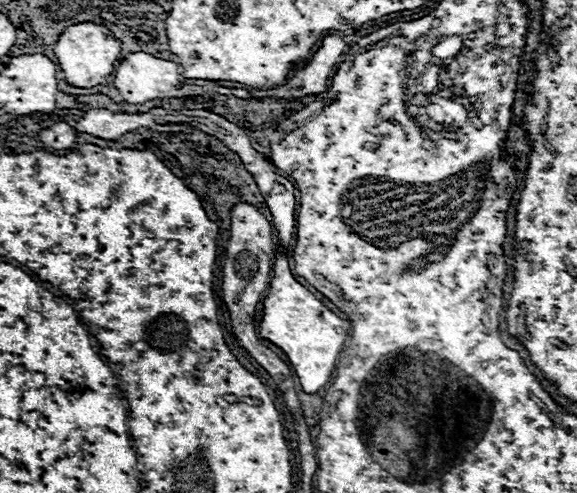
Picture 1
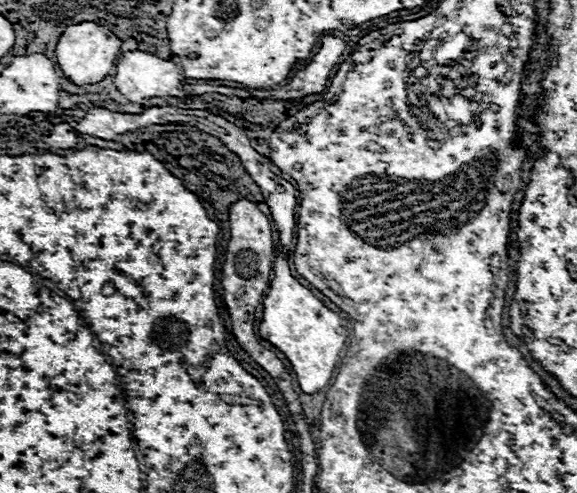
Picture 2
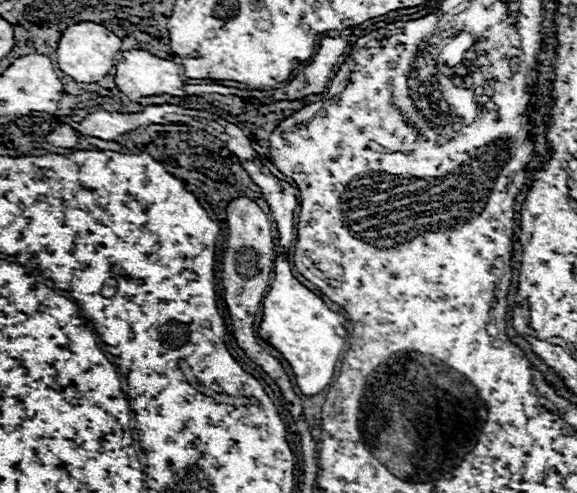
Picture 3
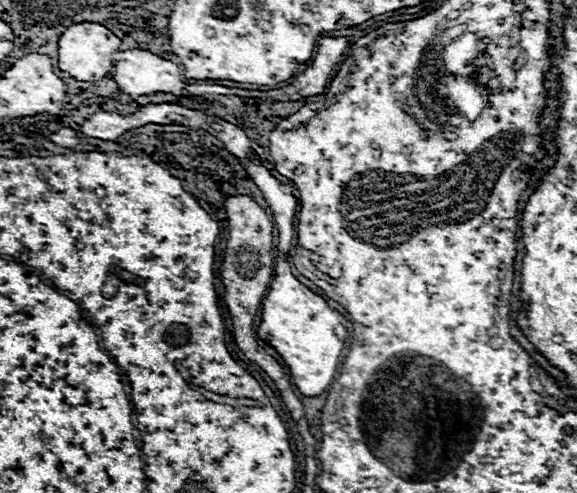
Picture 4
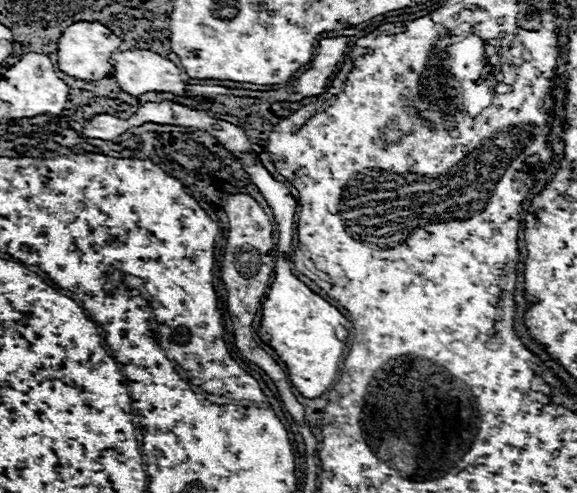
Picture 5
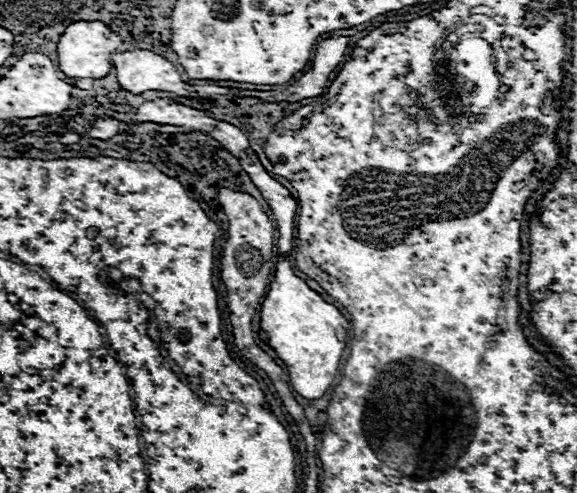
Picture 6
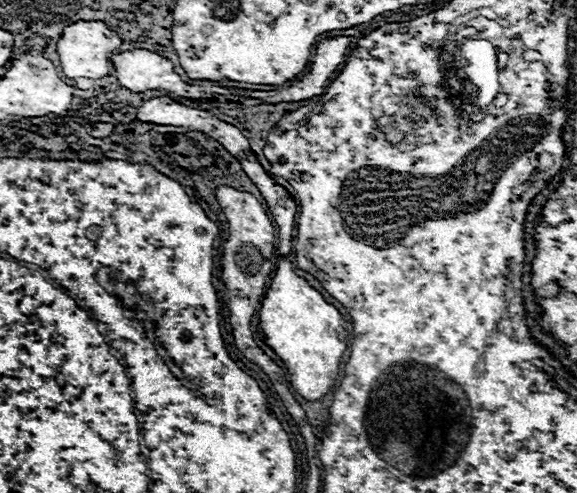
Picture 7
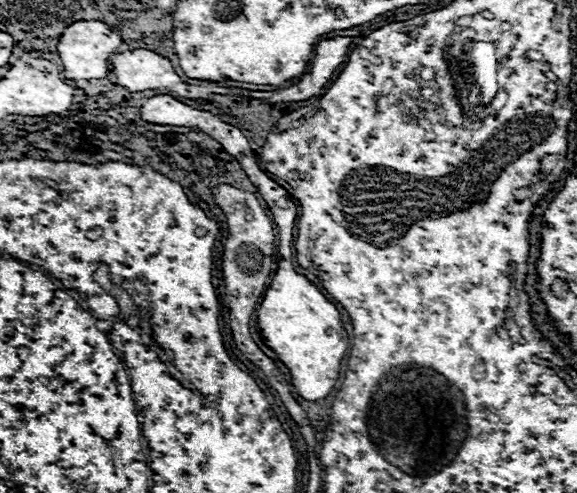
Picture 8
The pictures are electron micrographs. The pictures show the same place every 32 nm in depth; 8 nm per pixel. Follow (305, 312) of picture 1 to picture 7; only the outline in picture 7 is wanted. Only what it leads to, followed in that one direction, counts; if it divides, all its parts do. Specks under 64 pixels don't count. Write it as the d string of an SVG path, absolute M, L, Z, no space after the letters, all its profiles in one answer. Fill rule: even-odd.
M278 260L276 276L262 300L260 330L266 332L266 344L286 364L292 388L306 400L320 400L338 378L340 358L346 350L346 344L338 338L338 326L342 326L342 314L332 304L328 304L316 290L312 290L306 280L300 280L294 274L290 260ZM292 294L302 296L294 300Z

